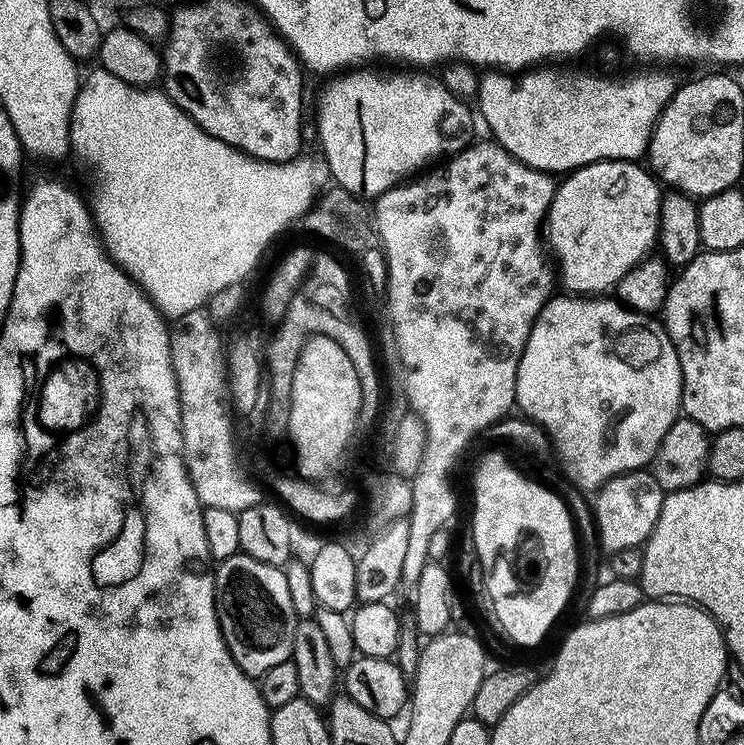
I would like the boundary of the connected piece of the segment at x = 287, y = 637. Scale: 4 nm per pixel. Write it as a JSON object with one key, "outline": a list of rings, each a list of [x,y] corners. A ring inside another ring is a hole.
{"outline":[[[237,552],[235,556],[219,561],[214,568],[216,582],[216,617],[222,630],[222,638],[228,647],[228,653],[238,662],[238,666],[247,676],[259,678],[278,666],[278,662],[286,662],[292,658],[292,647],[296,637],[298,617],[294,610],[294,602],[290,602],[290,579],[283,567],[267,565],[266,562],[252,558],[245,552]]]}

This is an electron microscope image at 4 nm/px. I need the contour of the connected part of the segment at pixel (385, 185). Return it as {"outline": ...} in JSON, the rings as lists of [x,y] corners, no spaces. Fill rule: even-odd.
{"outline":[[[360,66],[333,75],[329,79],[332,81],[321,90],[320,101],[316,104],[316,136],[324,151],[322,159],[328,166],[329,177],[339,187],[361,198],[378,197],[411,177],[417,170],[439,161],[445,153],[457,147],[456,139],[463,134],[468,124],[469,105],[450,93],[439,75],[424,70],[375,72],[372,68],[375,67]]]}

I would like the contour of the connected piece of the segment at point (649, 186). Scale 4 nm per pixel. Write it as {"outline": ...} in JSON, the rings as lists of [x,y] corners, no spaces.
{"outline":[[[599,160],[567,173],[556,185],[546,217],[546,244],[554,260],[556,255],[559,283],[561,280],[572,294],[611,293],[616,283],[657,247],[661,197],[662,188],[655,175],[640,162]]]}

